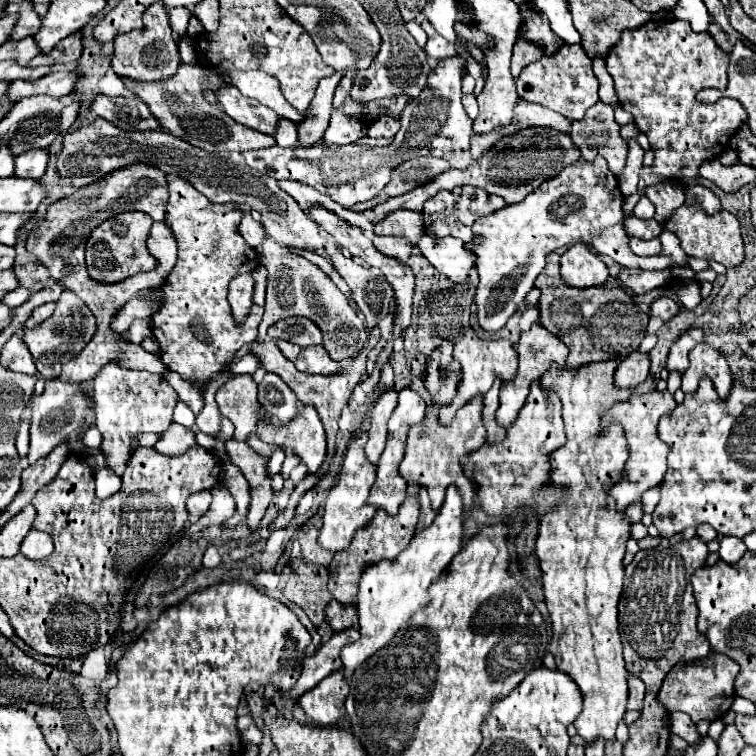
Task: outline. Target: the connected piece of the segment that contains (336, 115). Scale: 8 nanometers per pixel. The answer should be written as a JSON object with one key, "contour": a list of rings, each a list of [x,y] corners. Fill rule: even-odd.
{"contour":[[[339,108],[331,112],[331,122],[323,136],[327,144],[353,144],[361,136],[367,136],[367,124],[363,120],[347,116]]]}

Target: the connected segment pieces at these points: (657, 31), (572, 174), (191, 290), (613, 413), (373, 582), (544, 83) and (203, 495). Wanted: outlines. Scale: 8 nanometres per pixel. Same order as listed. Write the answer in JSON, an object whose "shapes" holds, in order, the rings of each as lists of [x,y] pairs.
{"shapes":[[[[649,20],[645,26],[637,30],[625,30],[621,40],[609,50],[607,54],[607,70],[615,80],[615,92],[619,98],[621,108],[633,114],[635,126],[649,138],[653,148],[653,166],[651,170],[663,178],[671,178],[677,182],[687,182],[685,186],[685,204],[697,204],[705,214],[717,214],[721,210],[719,198],[705,186],[697,182],[699,166],[709,162],[711,158],[719,156],[729,138],[747,122],[747,112],[743,106],[733,98],[719,98],[715,104],[701,104],[695,100],[695,94],[701,88],[727,88],[727,68],[729,68],[729,54],[725,54],[709,32],[693,32],[689,22],[685,20]]],[[[597,156],[592,163],[583,158],[563,168],[555,178],[543,182],[539,190],[531,192],[523,202],[505,206],[489,216],[479,218],[473,224],[475,242],[465,244],[477,254],[479,286],[475,292],[477,320],[483,332],[499,332],[507,320],[515,314],[525,294],[533,288],[535,278],[545,266],[545,256],[563,246],[577,242],[591,246],[597,254],[611,256],[617,264],[643,270],[661,270],[673,264],[685,266],[687,254],[683,254],[679,238],[663,232],[663,252],[653,258],[639,258],[629,248],[629,238],[623,230],[623,196],[617,186],[617,178],[609,172],[606,160]]],[[[185,178],[169,180],[165,212],[165,224],[173,230],[179,258],[161,288],[165,290],[165,300],[151,320],[153,334],[159,342],[163,364],[183,380],[203,384],[215,378],[223,364],[231,362],[233,354],[257,336],[264,308],[253,305],[247,320],[237,324],[227,302],[227,286],[233,274],[251,272],[259,260],[257,252],[239,234],[241,212],[237,206],[209,202]]],[[[649,392],[649,394],[631,394],[629,400],[625,402],[617,402],[607,414],[605,414],[605,422],[603,426],[609,424],[619,424],[625,432],[627,438],[627,446],[629,446],[629,460],[625,462],[625,474],[619,482],[615,482],[615,486],[611,486],[611,490],[607,490],[607,496],[615,498],[615,510],[623,512],[629,504],[633,504],[635,500],[641,498],[641,494],[653,486],[659,486],[659,482],[663,480],[665,472],[667,472],[667,454],[669,454],[669,446],[663,444],[657,438],[657,424],[659,418],[663,414],[671,414],[671,410],[675,410],[675,400],[673,394],[669,392]]],[[[455,486],[447,488],[445,502],[435,516],[433,524],[425,528],[423,532],[415,534],[409,542],[409,546],[395,558],[395,560],[383,560],[379,564],[367,566],[367,570],[361,576],[359,582],[359,596],[357,596],[357,612],[359,612],[359,632],[361,638],[353,644],[347,644],[341,650],[341,662],[343,662],[343,676],[349,678],[355,668],[359,668],[361,662],[365,662],[375,650],[381,650],[391,642],[391,638],[397,634],[397,630],[423,606],[429,602],[429,586],[439,580],[439,576],[445,572],[453,556],[461,550],[461,534],[463,534],[463,502]]],[[[563,44],[555,56],[533,62],[517,78],[517,94],[521,100],[537,102],[543,108],[549,108],[567,116],[569,120],[583,118],[587,108],[599,100],[597,86],[599,86],[597,78],[591,70],[591,58],[587,56],[581,44],[571,44],[571,46]]],[[[199,492],[199,496],[187,498],[187,510],[191,516],[203,516],[211,504],[211,492]]]]}

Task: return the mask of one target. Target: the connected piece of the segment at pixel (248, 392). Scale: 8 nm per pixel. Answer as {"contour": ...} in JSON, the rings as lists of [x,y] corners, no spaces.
{"contour":[[[237,374],[233,376],[229,382],[225,382],[219,392],[215,396],[217,404],[219,404],[219,412],[221,416],[227,416],[221,420],[221,434],[217,434],[217,440],[229,440],[229,438],[234,438],[237,441],[246,441],[247,436],[251,432],[255,432],[259,420],[263,422],[269,422],[267,420],[267,414],[263,410],[263,406],[259,406],[257,402],[257,382],[253,380],[251,374]]]}

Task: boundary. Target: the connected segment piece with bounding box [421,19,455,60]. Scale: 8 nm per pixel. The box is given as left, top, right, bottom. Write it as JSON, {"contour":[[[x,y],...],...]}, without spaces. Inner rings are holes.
{"contour":[[[426,19],[421,22],[421,27],[427,32],[427,36],[429,36],[425,50],[427,50],[427,54],[429,54],[431,58],[443,60],[443,58],[455,54],[455,48],[453,48],[453,46],[451,46],[451,44],[449,44],[449,42],[445,40]]]}

